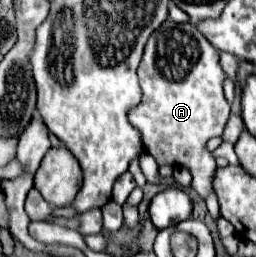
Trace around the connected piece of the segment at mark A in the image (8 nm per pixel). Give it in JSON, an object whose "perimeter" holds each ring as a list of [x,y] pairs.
{"perimeter":[[[166,19],[148,39],[144,57],[138,67],[138,79],[142,87],[142,101],[130,111],[130,121],[144,137],[144,149],[156,159],[158,165],[184,165],[192,171],[192,188],[200,197],[214,191],[213,180],[217,165],[214,157],[206,151],[210,137],[220,137],[230,115],[230,105],[224,99],[222,83],[224,71],[220,67],[220,53],[204,39],[204,35],[192,23],[174,23]]]}

